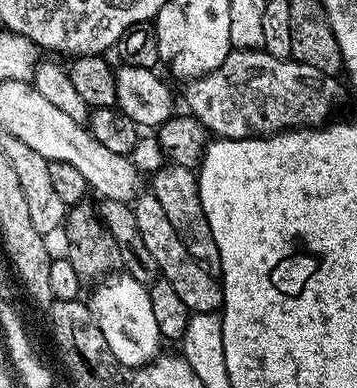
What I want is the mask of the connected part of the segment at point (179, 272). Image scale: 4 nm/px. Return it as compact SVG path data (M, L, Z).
M152 191L139 192L132 202L132 208L136 215L136 225L140 227L140 235L144 239L144 247L156 259L158 272L161 280L172 283L172 287L184 302L184 307L190 309L191 314L195 313L218 313L222 307L222 283L217 276L214 277L209 268L198 261L184 247L176 227L172 227L168 214L165 213L160 199Z

